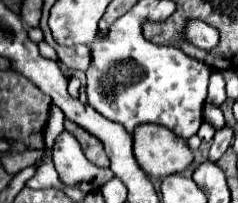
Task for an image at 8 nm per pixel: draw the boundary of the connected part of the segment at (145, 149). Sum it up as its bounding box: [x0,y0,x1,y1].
[134,124,192,176]

